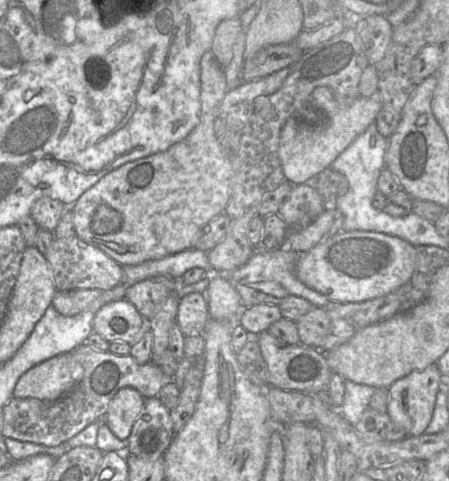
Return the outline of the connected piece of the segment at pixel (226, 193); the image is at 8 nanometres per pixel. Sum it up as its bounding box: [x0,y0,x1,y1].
[71,51,233,266]

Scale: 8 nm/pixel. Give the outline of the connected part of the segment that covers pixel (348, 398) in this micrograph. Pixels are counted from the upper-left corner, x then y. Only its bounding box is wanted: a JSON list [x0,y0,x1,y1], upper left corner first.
[334,379,375,425]

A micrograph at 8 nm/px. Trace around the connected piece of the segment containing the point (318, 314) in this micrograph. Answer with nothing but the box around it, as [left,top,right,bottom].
[296,307,331,349]

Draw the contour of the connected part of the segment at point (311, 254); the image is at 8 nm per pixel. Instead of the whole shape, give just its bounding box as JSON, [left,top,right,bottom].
[296,230,416,302]

